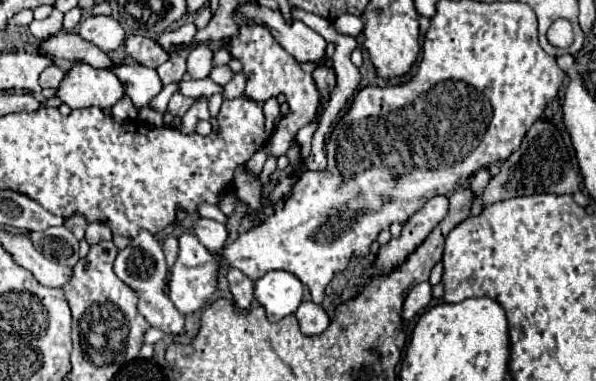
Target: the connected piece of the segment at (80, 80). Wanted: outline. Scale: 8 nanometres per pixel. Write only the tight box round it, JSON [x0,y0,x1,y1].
[56,64,124,108]

